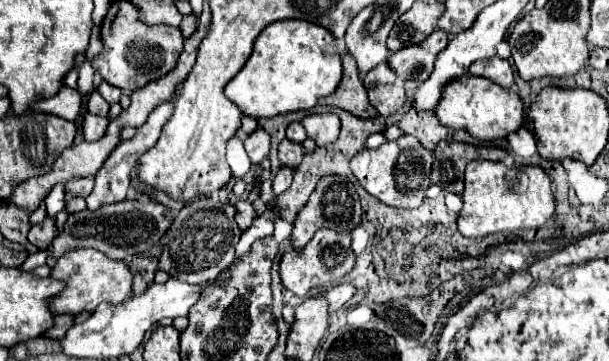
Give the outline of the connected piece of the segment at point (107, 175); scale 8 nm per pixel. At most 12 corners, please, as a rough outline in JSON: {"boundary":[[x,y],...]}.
{"boundary":[[158,104],[134,138],[120,142],[86,198],[98,210],[126,198],[130,172],[174,112]]}

